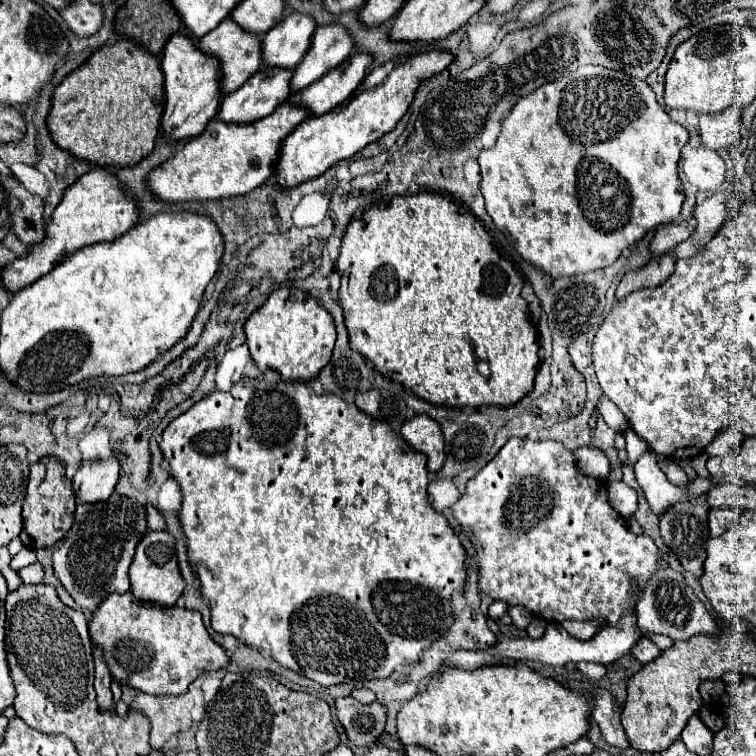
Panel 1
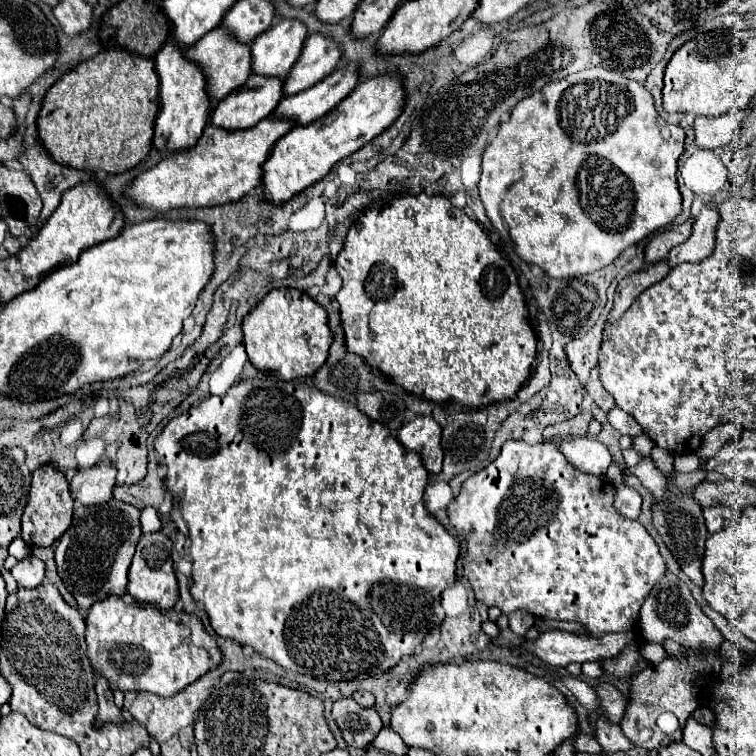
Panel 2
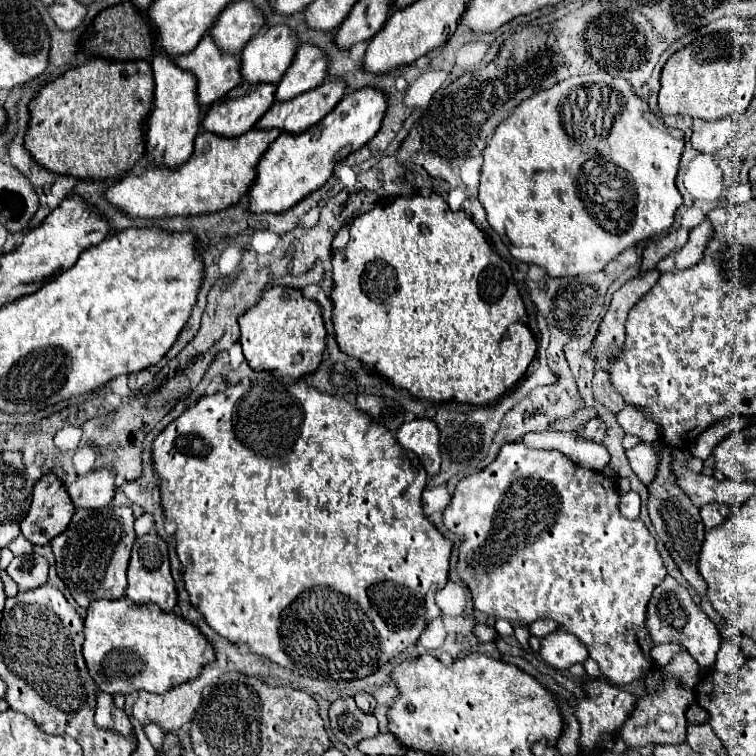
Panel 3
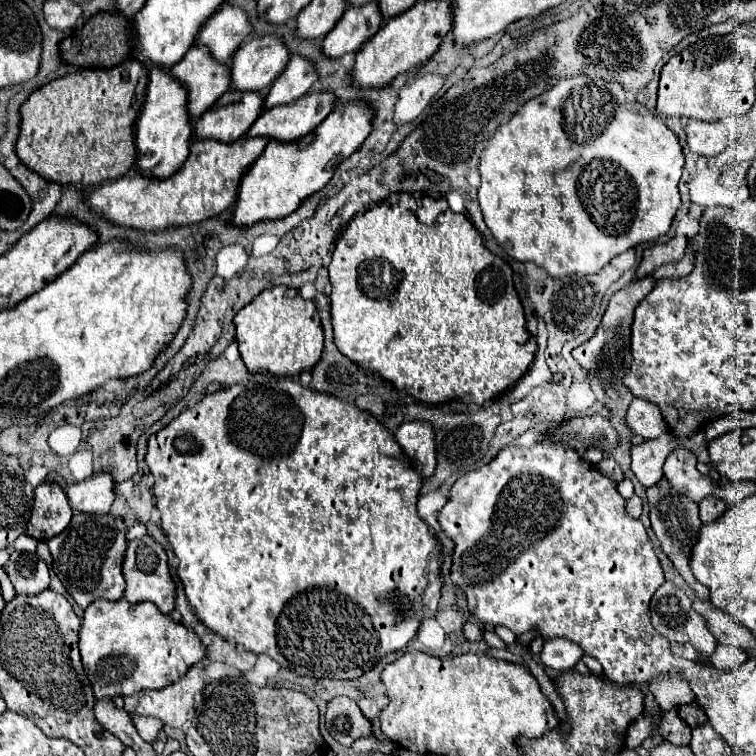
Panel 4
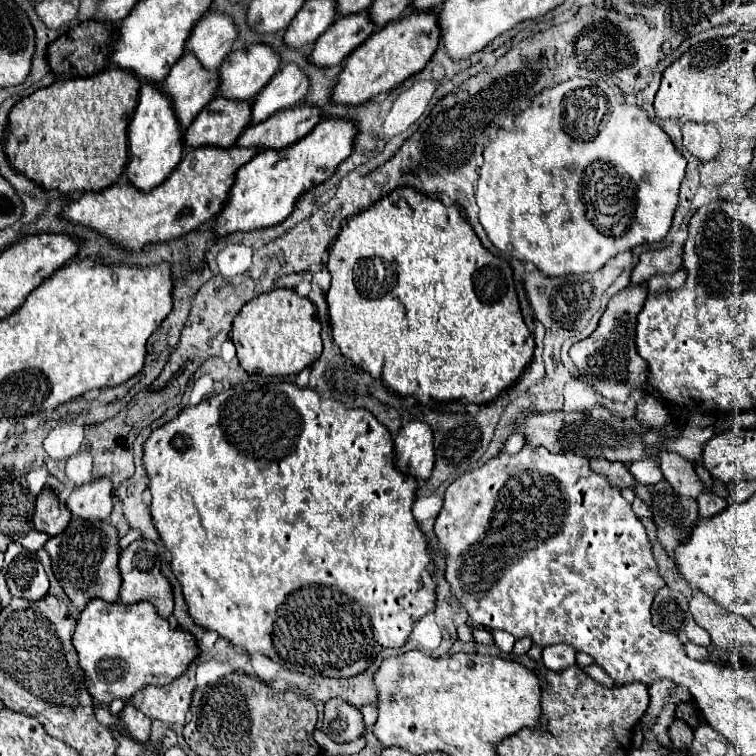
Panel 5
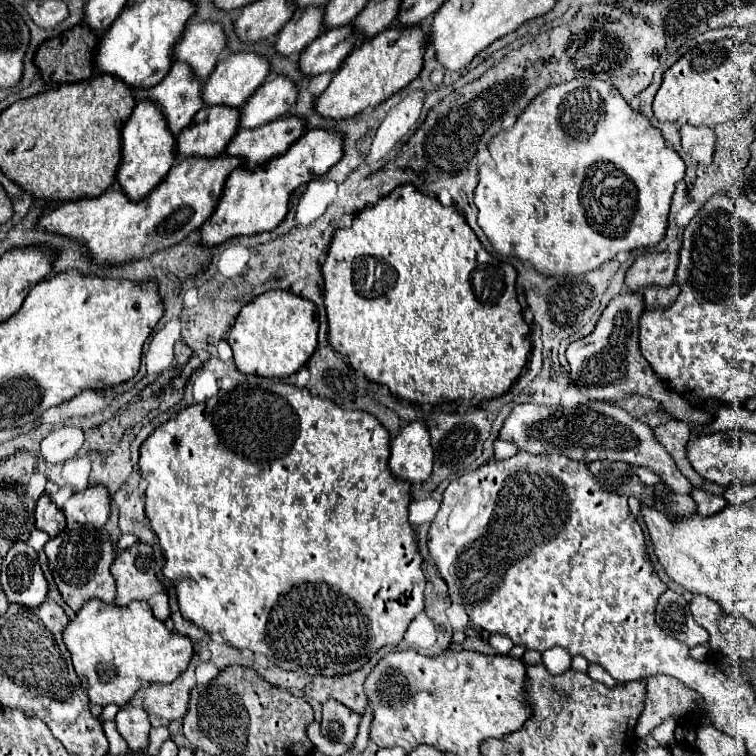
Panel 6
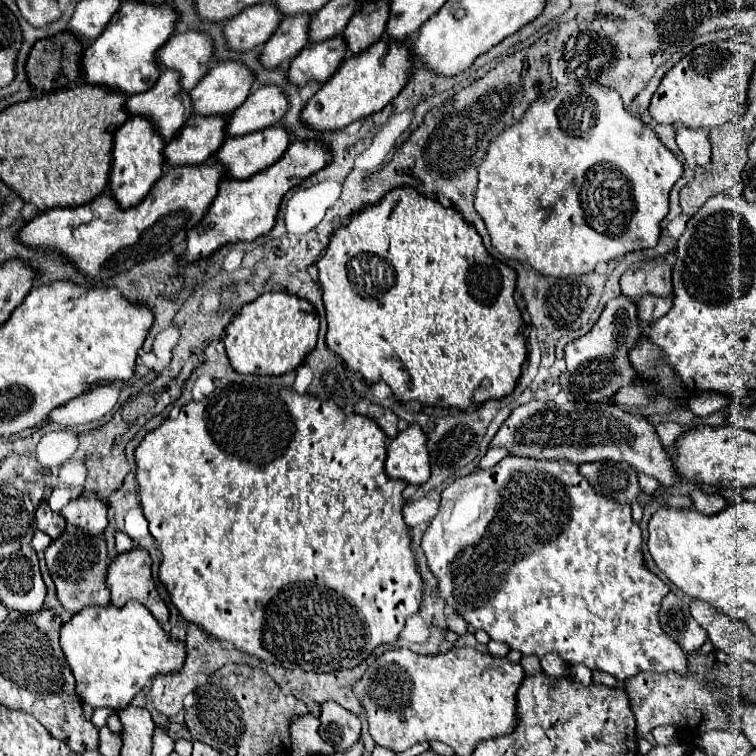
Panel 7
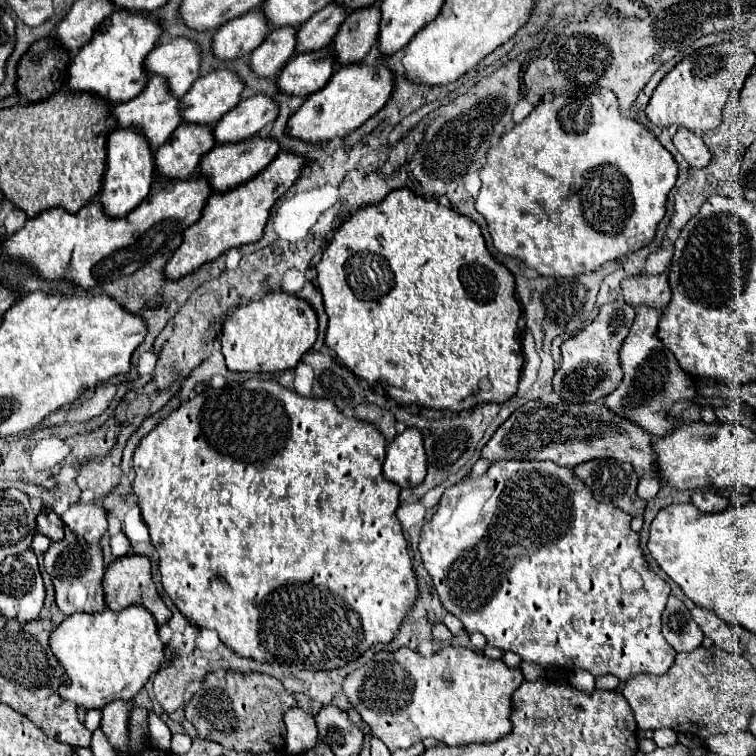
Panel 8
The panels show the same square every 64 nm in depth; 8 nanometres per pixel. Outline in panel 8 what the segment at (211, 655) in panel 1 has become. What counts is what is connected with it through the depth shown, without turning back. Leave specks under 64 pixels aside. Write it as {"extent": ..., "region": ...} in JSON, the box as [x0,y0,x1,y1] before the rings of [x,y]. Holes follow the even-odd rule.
{"extent":[50,606,166,710],"region":[[[128,606],[120,612],[102,610],[66,616],[64,622],[52,630],[50,648],[64,668],[64,682],[58,688],[60,698],[84,710],[102,708],[118,698],[132,700],[166,660],[156,622],[142,606]]]}

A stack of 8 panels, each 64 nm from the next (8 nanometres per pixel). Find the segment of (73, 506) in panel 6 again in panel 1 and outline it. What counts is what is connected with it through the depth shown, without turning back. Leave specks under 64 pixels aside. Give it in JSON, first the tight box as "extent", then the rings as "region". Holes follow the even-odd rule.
{"extent":[72,456,118,502],"region":[[[110,456],[108,460],[82,462],[72,478],[72,490],[80,502],[102,502],[108,500],[118,482],[118,460]]]}

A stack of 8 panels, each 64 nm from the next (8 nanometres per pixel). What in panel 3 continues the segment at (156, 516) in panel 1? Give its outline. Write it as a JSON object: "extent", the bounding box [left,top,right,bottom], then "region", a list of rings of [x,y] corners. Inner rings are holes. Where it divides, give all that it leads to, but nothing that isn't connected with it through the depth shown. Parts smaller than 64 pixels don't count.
{"extent":[134,514,154,536],"region":[[[142,514],[142,516],[136,520],[134,530],[136,530],[136,536],[144,536],[144,534],[148,534],[150,530],[154,530],[154,520],[152,520],[152,516]]]}

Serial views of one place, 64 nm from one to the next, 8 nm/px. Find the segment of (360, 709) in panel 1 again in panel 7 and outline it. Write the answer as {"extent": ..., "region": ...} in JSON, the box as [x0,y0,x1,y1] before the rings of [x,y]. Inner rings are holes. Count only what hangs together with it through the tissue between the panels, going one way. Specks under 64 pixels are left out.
{"extent":[320,702,360,754],"region":[[[324,702],[320,710],[320,736],[338,754],[348,752],[360,740],[360,718],[336,702]]]}

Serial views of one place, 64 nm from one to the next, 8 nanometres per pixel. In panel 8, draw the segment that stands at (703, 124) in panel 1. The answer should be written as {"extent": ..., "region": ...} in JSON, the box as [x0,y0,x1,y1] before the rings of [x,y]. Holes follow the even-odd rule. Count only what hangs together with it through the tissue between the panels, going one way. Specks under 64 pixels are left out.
{"extent":[674,128,710,168],"region":[[[678,128],[678,132],[674,134],[674,146],[684,156],[684,160],[690,164],[690,168],[708,166],[710,154],[708,154],[708,148],[704,146],[700,134]]]}

